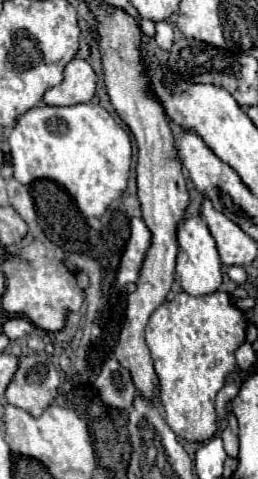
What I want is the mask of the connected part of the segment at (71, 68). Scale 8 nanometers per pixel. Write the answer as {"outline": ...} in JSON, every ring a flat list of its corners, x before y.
{"outline":[[73,59,65,67,65,79,61,85,51,87,43,101,47,105,77,105,87,103,95,95,95,71,85,59]]}

